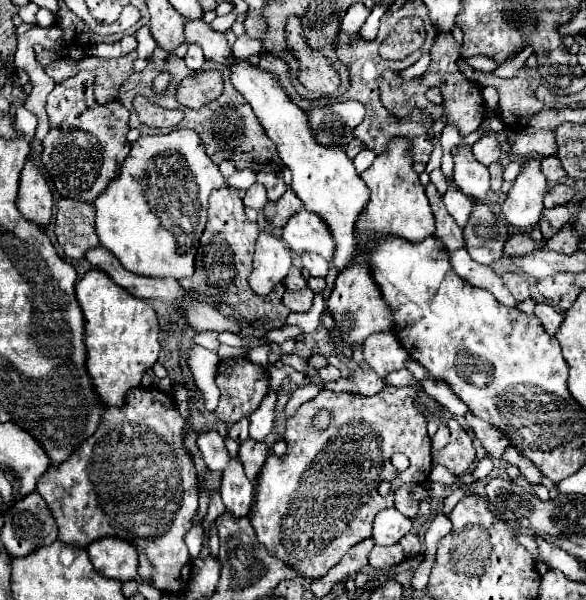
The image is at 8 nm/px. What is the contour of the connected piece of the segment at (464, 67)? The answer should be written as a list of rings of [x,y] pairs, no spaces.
[[[463,57],[457,59],[459,71],[469,81],[481,81],[481,85],[493,85],[499,91],[499,111],[501,121],[511,131],[523,131],[529,119],[543,109],[543,103],[537,101],[535,89],[541,83],[541,75],[537,69],[519,69],[515,77],[503,79],[497,75],[483,75],[477,73],[473,67],[465,63]]]

